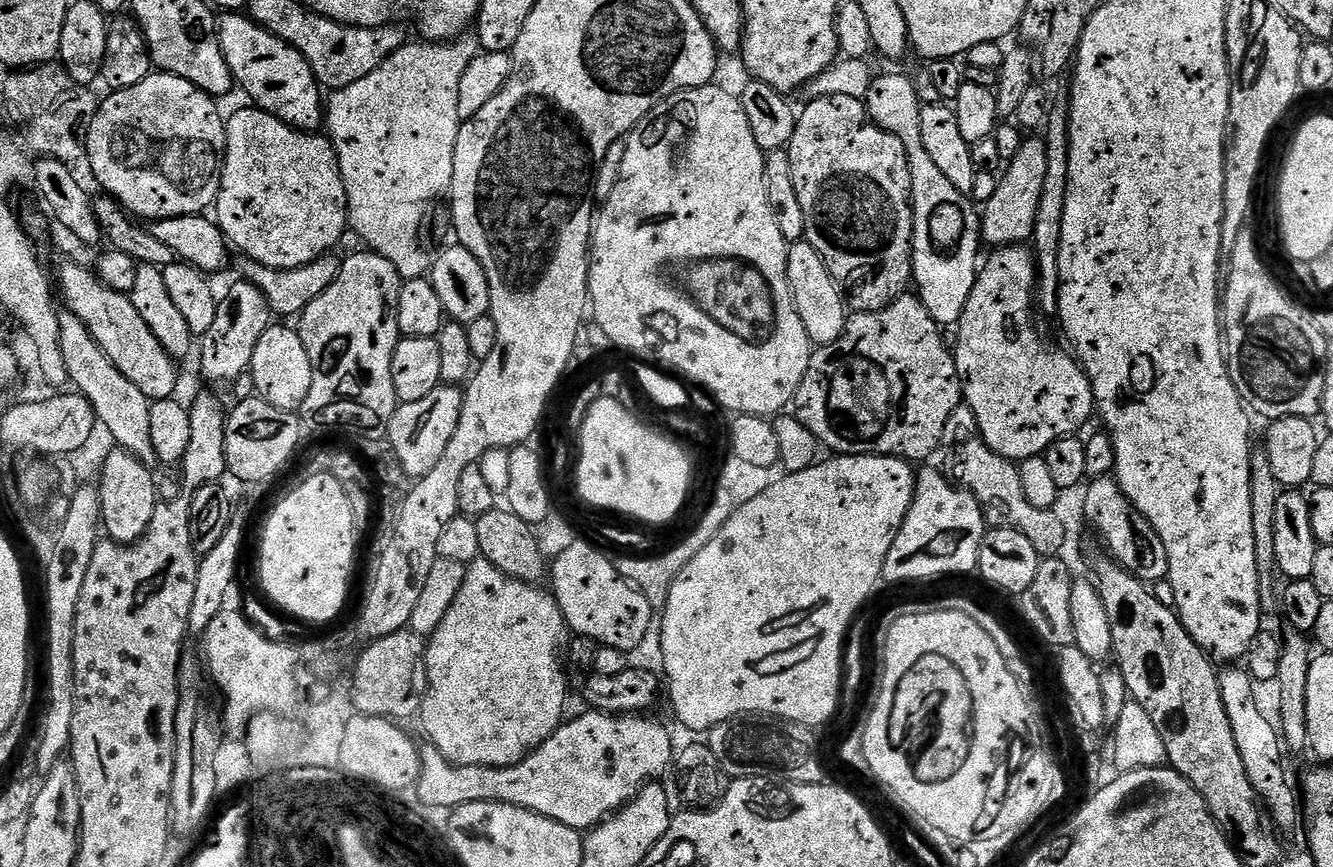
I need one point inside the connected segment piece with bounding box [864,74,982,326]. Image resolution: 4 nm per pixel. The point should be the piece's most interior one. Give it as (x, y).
(946, 240)

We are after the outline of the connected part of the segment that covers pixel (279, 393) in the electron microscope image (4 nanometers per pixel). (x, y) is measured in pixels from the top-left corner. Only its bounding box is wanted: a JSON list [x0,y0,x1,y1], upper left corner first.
[250,323,310,412]

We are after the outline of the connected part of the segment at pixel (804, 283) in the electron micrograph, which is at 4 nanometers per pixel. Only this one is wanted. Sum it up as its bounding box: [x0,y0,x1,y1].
[788,239,848,345]

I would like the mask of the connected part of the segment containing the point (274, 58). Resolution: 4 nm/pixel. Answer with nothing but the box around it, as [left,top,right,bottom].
[218,14,326,132]

